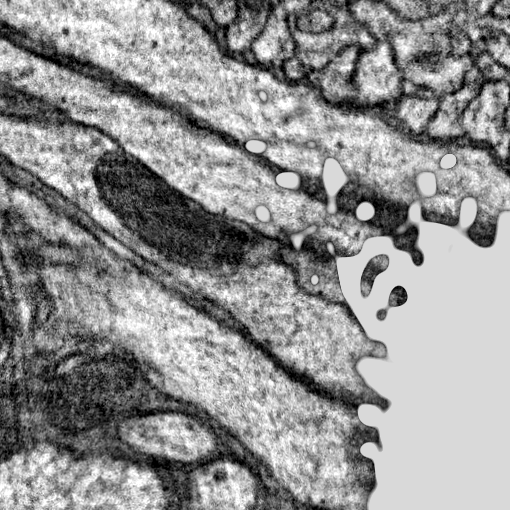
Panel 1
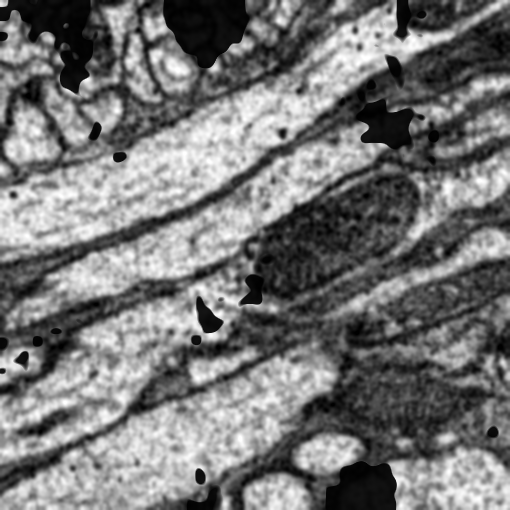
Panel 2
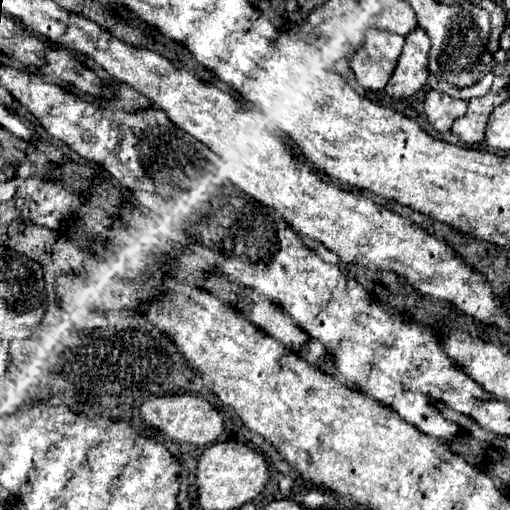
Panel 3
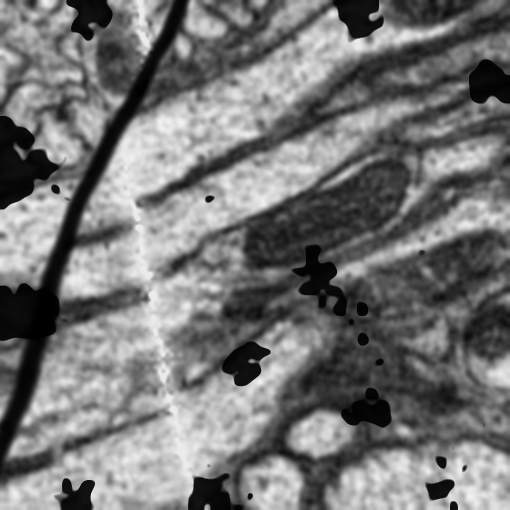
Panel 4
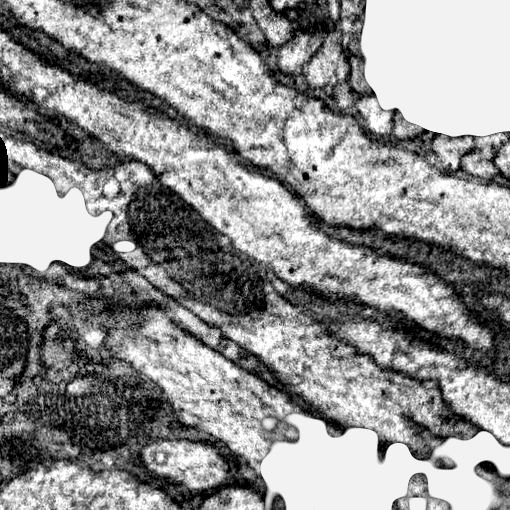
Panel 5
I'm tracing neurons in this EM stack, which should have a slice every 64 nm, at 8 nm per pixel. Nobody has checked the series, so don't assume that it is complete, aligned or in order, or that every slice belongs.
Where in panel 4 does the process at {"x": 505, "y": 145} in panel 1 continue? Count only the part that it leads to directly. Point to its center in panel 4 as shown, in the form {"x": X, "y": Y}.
{"x": 57, "y": 146}

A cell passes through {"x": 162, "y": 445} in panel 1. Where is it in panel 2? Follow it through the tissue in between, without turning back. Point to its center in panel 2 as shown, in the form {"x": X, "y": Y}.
{"x": 328, "y": 453}

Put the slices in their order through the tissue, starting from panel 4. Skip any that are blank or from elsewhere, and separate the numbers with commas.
4, 2, 3, 5, 1

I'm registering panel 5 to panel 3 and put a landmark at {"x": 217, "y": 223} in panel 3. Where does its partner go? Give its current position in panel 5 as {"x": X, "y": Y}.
{"x": 211, "y": 279}

